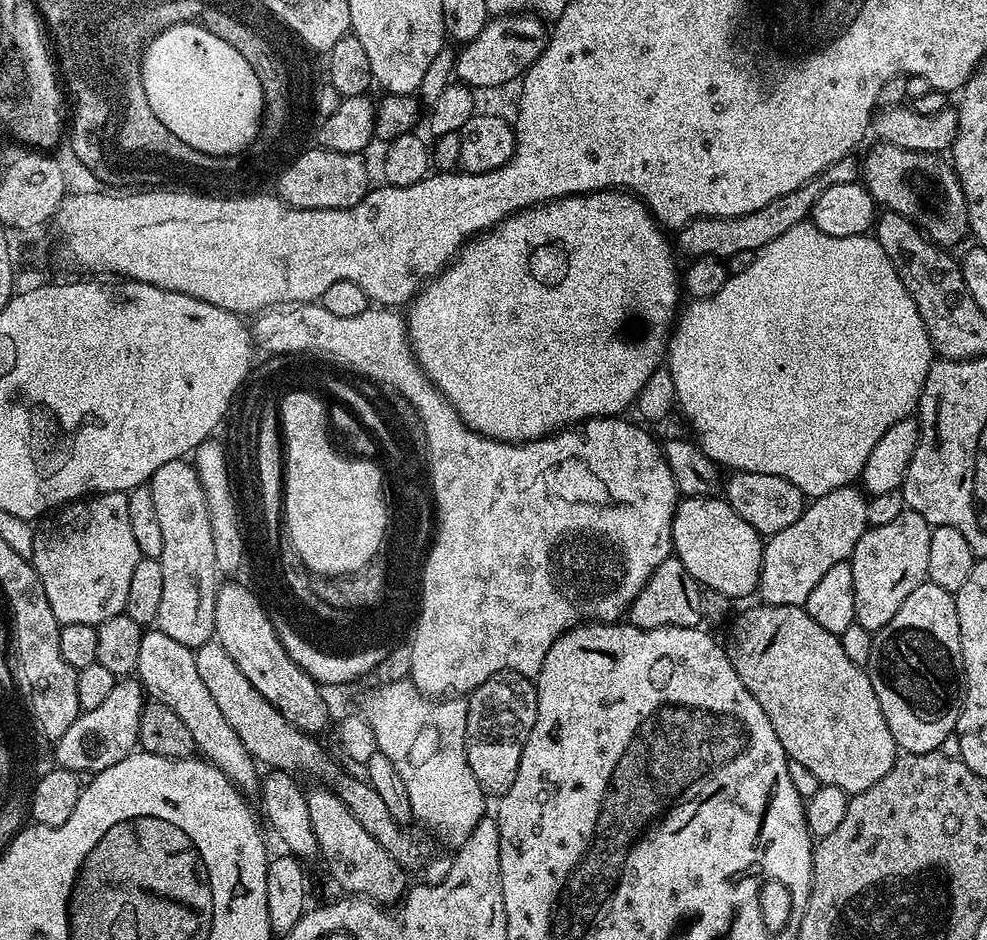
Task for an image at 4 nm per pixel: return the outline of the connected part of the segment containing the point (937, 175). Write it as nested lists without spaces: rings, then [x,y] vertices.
[[[883,142],[873,145],[864,156],[864,164],[862,160],[862,183],[876,199],[877,205],[912,220],[935,244],[941,246],[953,246],[964,235],[969,235],[968,203],[962,194],[956,169],[943,155],[902,150]]]

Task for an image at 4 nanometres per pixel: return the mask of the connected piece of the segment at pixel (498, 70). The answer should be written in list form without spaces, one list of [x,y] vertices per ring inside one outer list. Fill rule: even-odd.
[[[527,11],[492,16],[482,32],[456,52],[455,79],[473,90],[500,88],[511,80],[519,81],[548,44],[550,32],[543,22],[539,15]]]

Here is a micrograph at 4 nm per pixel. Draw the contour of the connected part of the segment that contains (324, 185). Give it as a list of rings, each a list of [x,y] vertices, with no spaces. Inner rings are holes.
[[[312,146],[312,154],[307,155],[304,151],[297,157],[299,164],[292,168],[288,175],[284,176],[283,187],[278,195],[284,203],[291,208],[349,208],[358,202],[370,190],[368,184],[368,168],[364,165],[363,155],[355,152],[332,152],[328,148]]]

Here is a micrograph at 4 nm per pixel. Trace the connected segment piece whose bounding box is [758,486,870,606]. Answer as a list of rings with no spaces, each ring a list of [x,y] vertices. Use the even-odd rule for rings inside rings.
[[[856,486],[830,490],[830,494],[815,497],[805,507],[798,522],[794,522],[794,526],[786,526],[786,530],[778,530],[778,534],[767,537],[764,540],[764,557],[758,589],[759,599],[765,604],[777,604],[778,606],[804,605],[806,598],[810,598],[810,590],[818,586],[822,574],[826,574],[830,566],[838,566],[838,562],[843,560],[851,561],[852,551],[858,538],[862,538],[862,534],[870,527],[868,501],[869,497]]]

